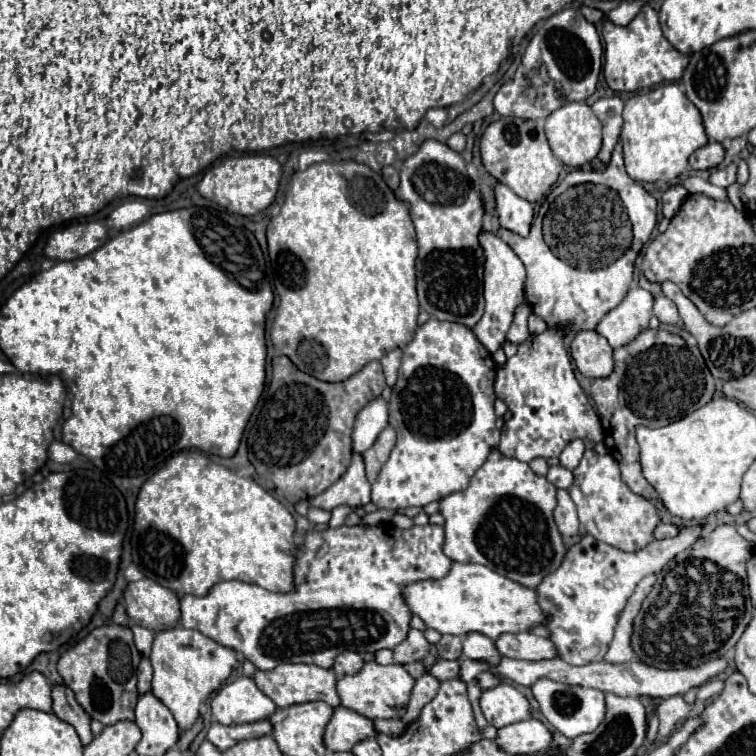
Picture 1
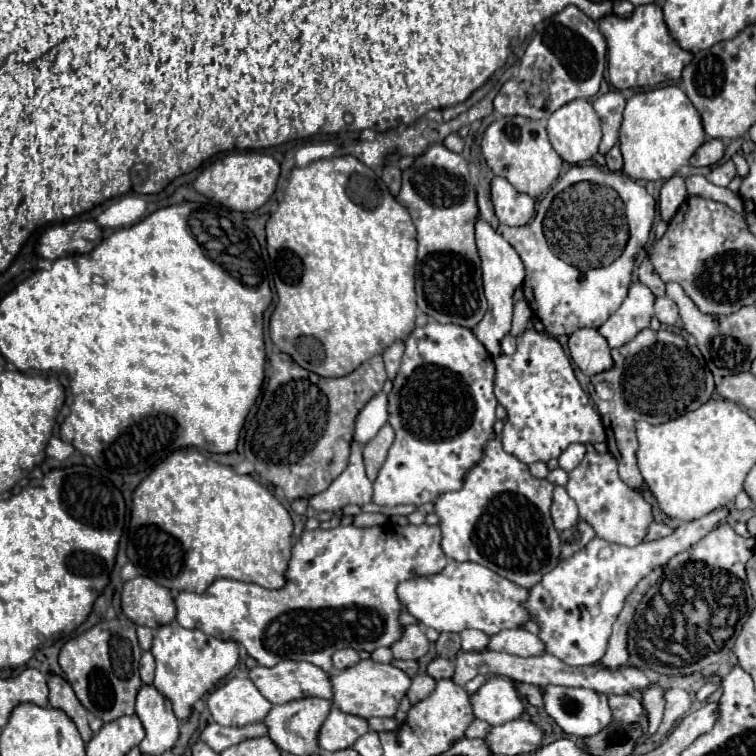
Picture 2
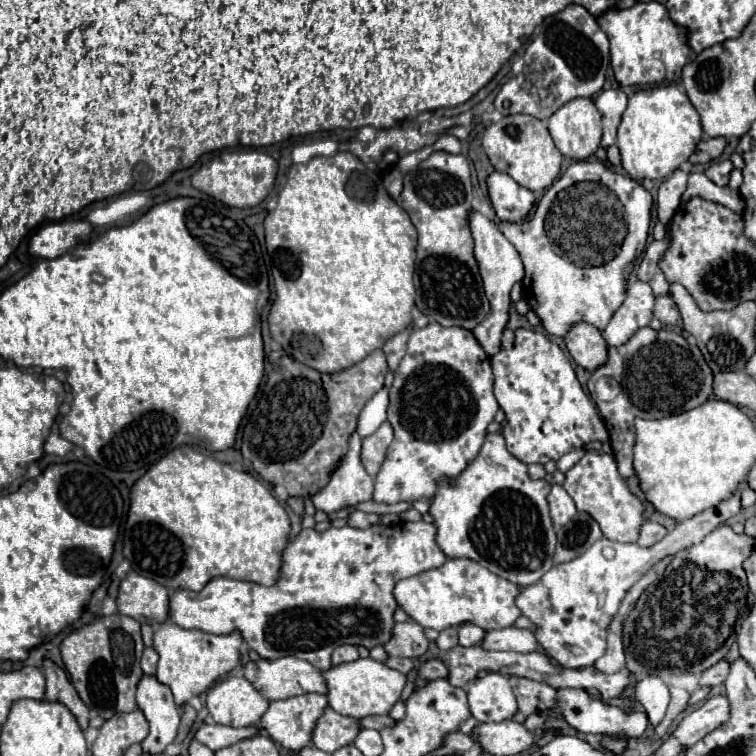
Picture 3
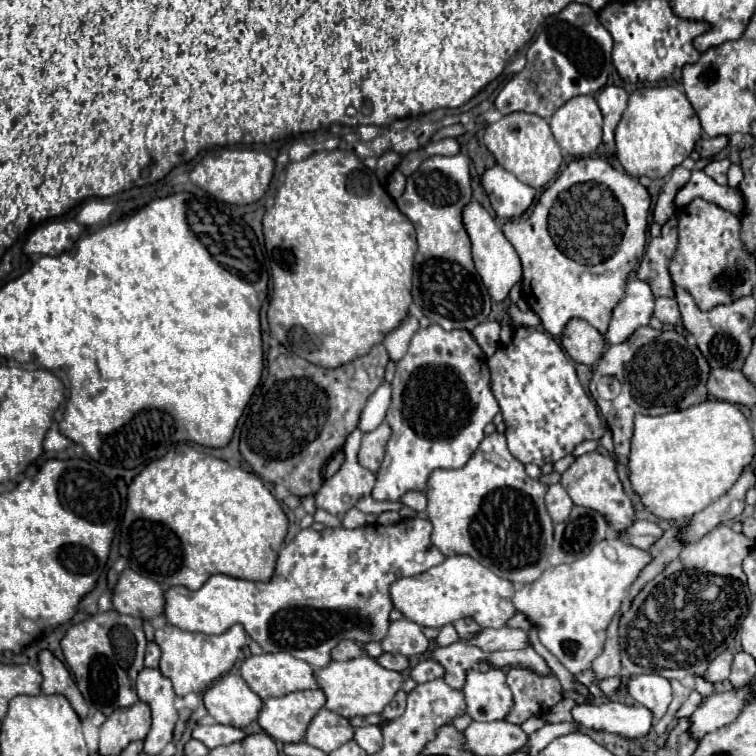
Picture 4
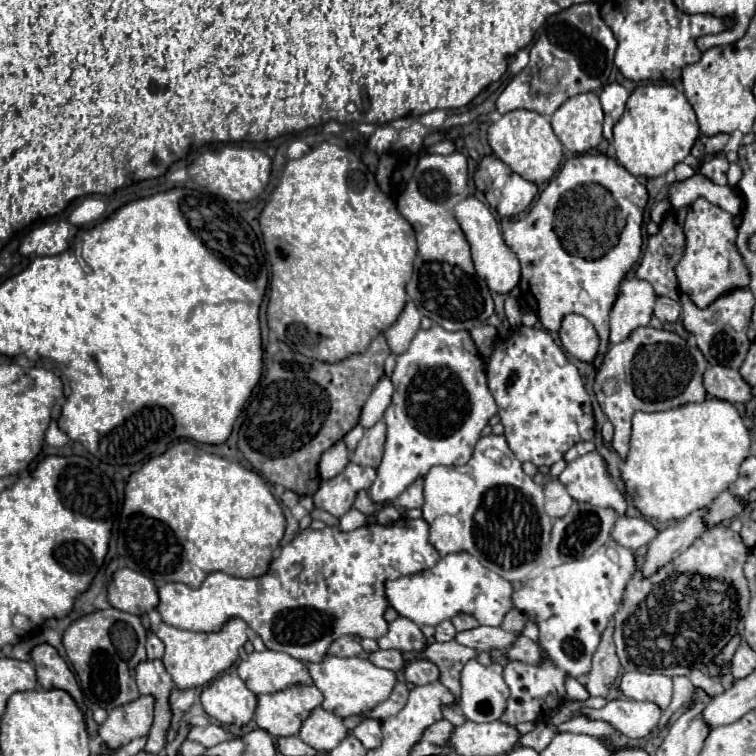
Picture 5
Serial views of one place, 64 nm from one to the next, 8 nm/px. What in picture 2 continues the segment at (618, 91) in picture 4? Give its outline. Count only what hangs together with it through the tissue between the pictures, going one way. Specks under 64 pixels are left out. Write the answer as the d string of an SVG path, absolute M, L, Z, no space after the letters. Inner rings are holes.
M618 90L606 92L594 100L594 110L602 120L602 142L600 142L600 154L606 154L618 140L618 128L622 124L622 112L624 112L626 100Z

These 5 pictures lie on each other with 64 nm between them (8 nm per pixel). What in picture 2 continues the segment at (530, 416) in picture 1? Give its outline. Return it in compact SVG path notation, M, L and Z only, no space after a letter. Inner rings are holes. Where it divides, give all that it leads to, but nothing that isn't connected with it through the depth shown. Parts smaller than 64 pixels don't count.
M526 330L516 342L518 348L514 354L494 358L494 394L508 412L508 426L504 426L500 436L504 450L520 462L532 464L558 458L570 444L606 442L600 414L590 406L590 398L578 384L572 364L558 340L536 330Z

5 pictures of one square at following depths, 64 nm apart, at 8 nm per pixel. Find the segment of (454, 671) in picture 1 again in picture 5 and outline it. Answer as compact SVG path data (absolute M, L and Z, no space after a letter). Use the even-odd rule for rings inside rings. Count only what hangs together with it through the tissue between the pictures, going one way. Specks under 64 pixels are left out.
M416 660L404 666L404 676L406 676L406 682L414 686L426 686L426 684L436 682L440 672L436 664L432 664L430 660Z

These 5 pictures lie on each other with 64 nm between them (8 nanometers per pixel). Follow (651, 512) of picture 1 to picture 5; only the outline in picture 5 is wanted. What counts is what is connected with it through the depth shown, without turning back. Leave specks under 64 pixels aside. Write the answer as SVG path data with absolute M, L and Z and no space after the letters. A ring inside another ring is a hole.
M588 452L566 464L566 470L558 476L568 494L576 502L590 502L594 506L610 506L618 516L624 516L626 498L612 482L606 462L598 452Z

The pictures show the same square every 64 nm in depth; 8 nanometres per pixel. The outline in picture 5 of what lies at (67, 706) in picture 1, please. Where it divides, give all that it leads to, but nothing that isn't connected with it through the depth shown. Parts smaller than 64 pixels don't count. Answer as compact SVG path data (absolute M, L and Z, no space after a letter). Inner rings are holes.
M46 642L34 646L30 652L30 660L34 662L38 684L42 688L66 690L68 694L72 694L72 698L82 708L82 692L80 692L80 686L76 682L76 676L68 668L66 660L58 654L58 650L54 646L50 646Z

